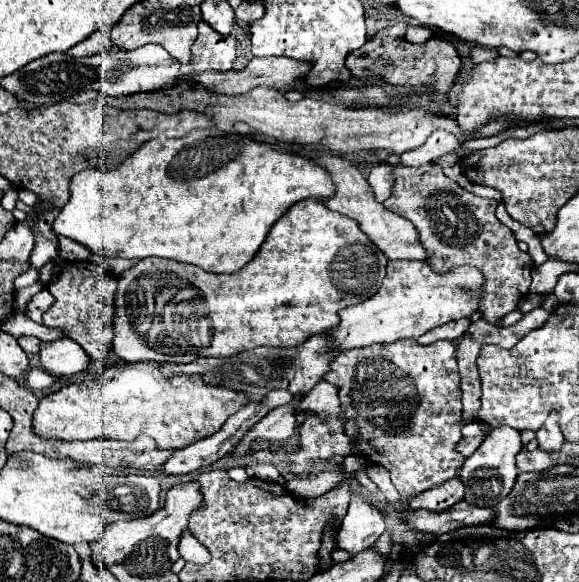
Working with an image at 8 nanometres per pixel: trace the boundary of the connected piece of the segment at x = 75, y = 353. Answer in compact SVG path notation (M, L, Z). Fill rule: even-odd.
M69 337L41 343L39 359L43 363L43 369L57 377L75 375L79 371L85 371L89 365L89 355L79 343Z

